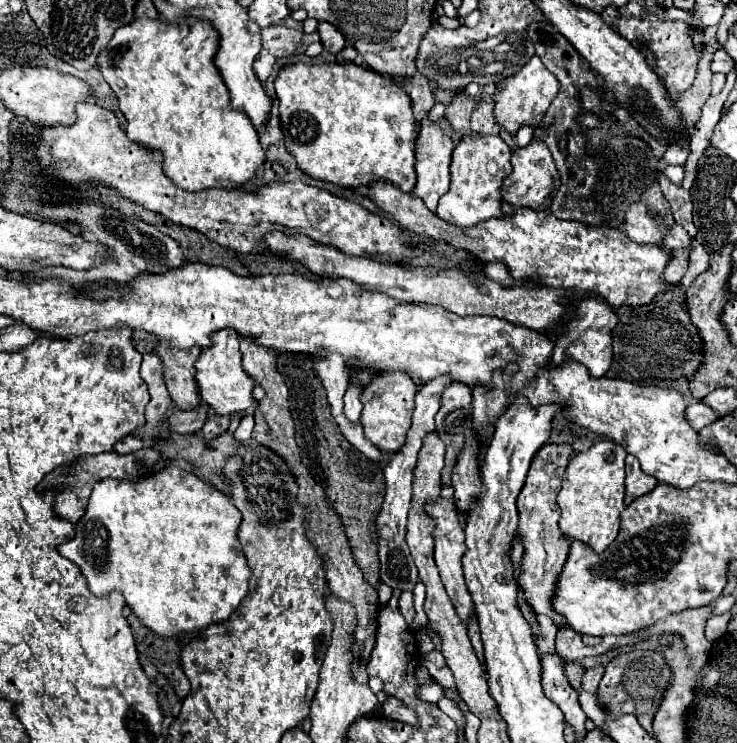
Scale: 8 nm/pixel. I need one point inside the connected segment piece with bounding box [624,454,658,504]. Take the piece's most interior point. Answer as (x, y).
(637, 483)

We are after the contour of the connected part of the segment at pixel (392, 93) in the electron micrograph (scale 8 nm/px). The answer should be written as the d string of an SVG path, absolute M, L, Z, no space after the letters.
M352 62L344 64L288 64L282 66L276 80L276 96L280 102L280 126L284 132L286 148L294 154L302 172L312 178L326 180L338 186L366 186L372 180L386 180L410 192L416 184L416 154L414 142L418 124L412 116L410 96L392 78L372 72L370 68L356 66Z

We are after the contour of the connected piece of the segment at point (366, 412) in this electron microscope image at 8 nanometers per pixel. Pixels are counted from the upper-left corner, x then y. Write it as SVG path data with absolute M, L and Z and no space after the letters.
M384 372L374 382L366 386L362 392L362 426L364 436L382 452L398 452L404 446L408 428L412 424L412 412L414 412L414 396L418 392L418 386L406 372Z

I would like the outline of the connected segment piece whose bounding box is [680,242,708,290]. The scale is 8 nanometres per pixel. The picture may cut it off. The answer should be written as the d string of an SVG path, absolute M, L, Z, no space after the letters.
M694 242L694 250L690 252L690 266L688 266L688 272L684 274L680 286L682 290L688 290L692 286L692 282L708 268L708 252L704 250L702 244Z

